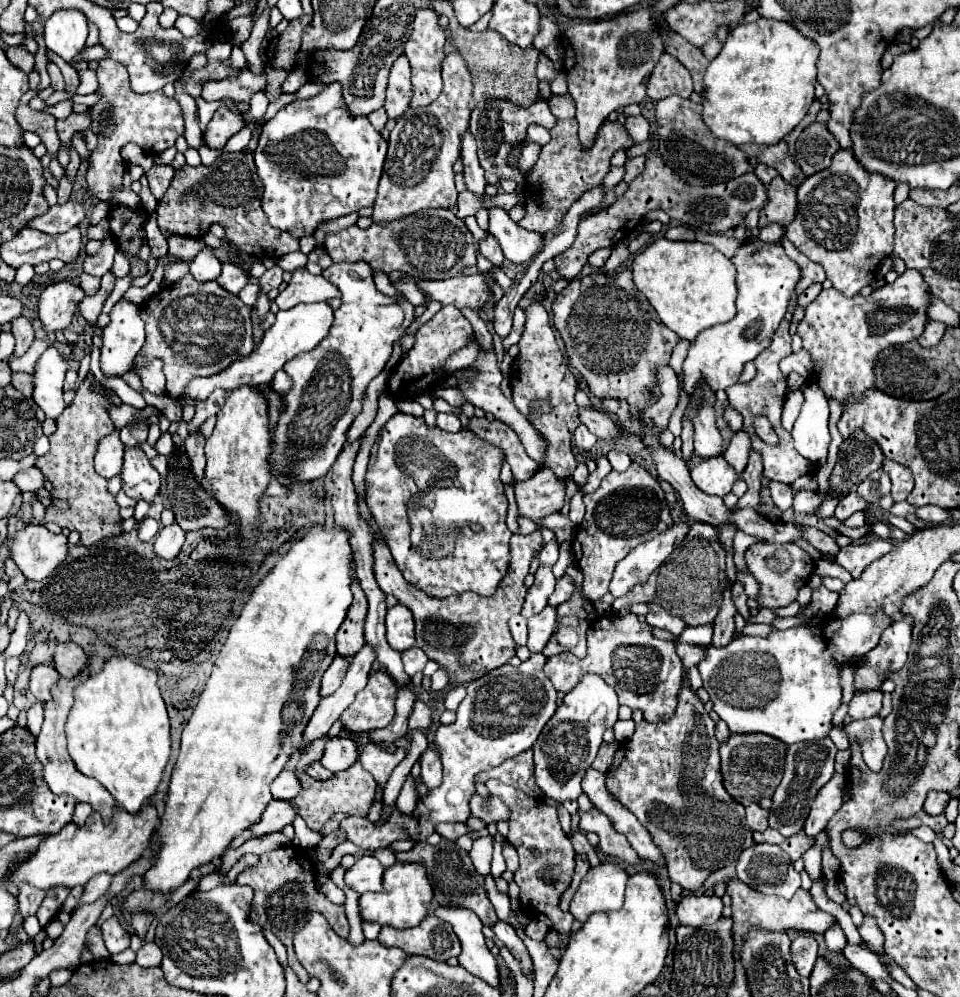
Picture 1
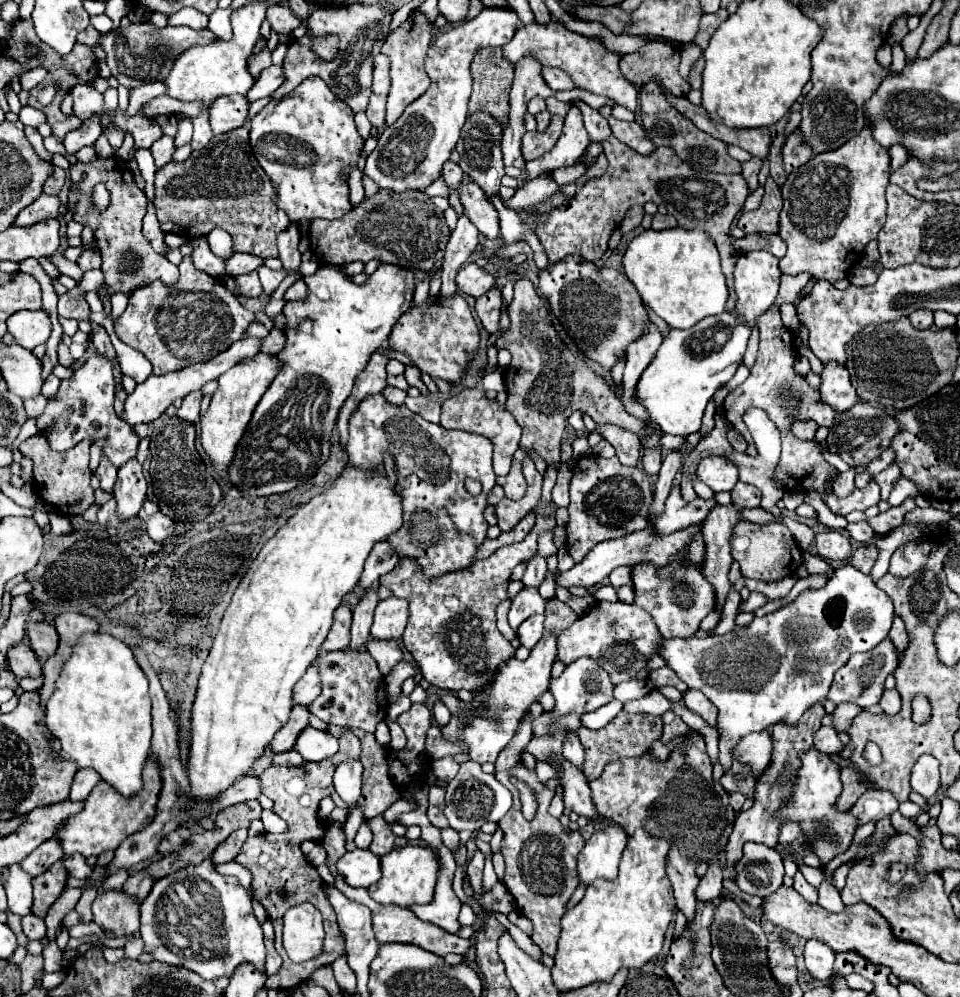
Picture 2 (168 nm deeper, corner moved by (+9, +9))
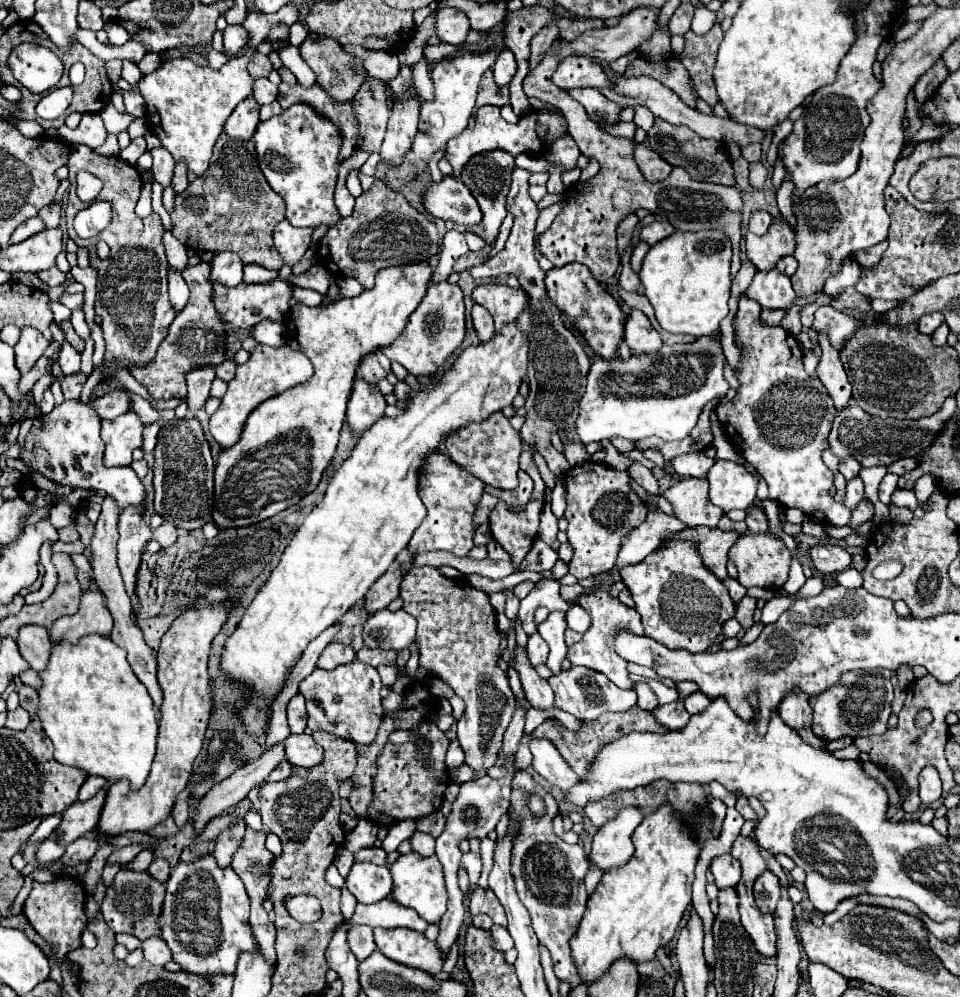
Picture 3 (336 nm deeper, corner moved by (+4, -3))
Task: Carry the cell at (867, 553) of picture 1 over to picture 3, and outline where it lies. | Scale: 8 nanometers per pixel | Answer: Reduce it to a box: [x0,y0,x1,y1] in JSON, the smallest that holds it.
[809,544,851,576]

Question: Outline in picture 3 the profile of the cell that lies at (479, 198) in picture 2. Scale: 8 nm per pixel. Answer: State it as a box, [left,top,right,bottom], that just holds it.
[421,176,481,226]

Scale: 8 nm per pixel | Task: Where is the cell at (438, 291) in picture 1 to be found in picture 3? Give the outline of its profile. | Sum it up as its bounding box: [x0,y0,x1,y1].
[473,284,531,330]

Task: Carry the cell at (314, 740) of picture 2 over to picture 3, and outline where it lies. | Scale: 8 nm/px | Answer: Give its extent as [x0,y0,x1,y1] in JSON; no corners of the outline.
[285,734,323,766]

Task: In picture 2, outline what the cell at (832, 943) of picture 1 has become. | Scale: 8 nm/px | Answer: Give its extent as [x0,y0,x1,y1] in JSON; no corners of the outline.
[804,940,834,980]

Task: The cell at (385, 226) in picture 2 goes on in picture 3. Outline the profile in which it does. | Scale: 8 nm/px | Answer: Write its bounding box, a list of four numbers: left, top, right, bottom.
[315,182,437,290]

